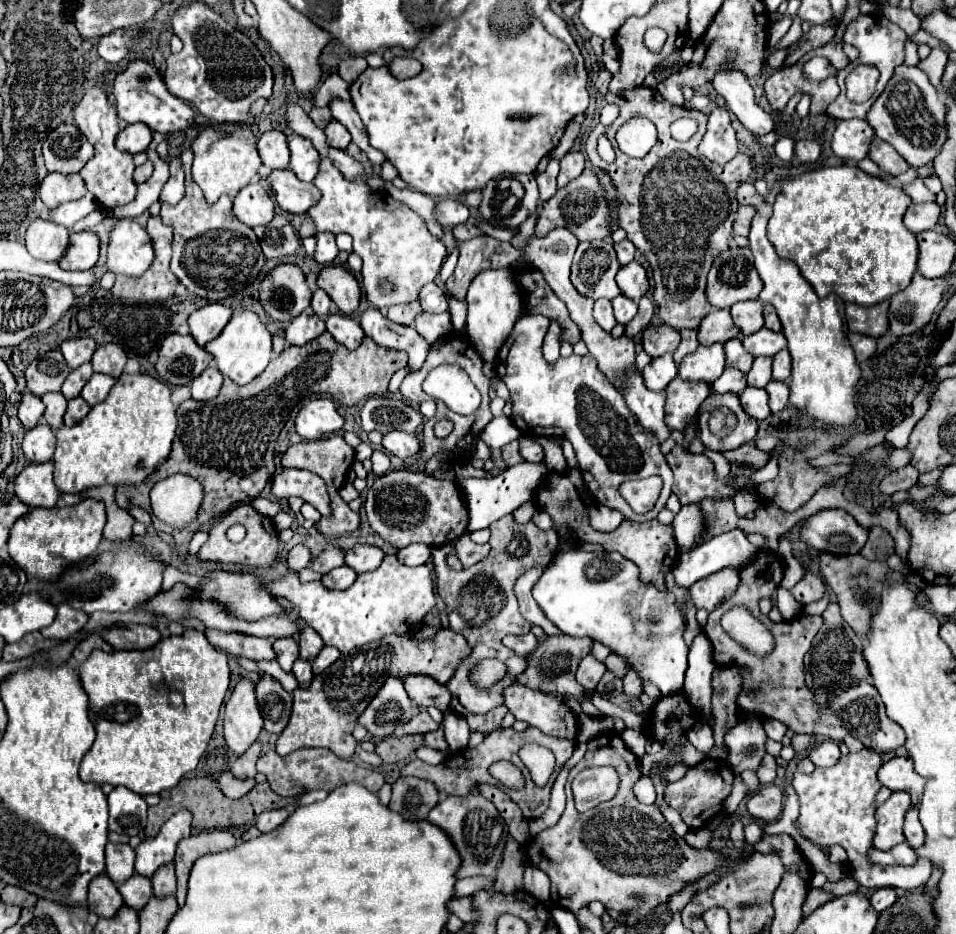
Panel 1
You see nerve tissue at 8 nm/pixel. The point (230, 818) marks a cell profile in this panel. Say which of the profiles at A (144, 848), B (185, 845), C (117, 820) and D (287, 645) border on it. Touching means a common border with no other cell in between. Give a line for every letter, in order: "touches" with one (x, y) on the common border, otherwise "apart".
A: touches (169, 817)
B: touches (213, 829)
C: touches (146, 822)
D: apart

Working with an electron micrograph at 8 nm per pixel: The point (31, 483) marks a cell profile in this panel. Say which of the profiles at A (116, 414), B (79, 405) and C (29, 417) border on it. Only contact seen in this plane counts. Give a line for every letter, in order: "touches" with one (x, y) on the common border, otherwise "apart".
A: touches (53, 477)
B: apart
C: apart

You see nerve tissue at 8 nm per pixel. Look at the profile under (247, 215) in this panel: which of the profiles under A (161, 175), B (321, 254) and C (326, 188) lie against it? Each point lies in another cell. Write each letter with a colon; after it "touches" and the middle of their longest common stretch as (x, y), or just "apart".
A: apart
B: apart
C: apart

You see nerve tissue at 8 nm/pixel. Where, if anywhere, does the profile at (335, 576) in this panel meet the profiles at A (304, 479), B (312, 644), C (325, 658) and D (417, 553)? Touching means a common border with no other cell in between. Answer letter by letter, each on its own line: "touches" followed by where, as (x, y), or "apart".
A: apart
B: apart
C: apart
D: apart

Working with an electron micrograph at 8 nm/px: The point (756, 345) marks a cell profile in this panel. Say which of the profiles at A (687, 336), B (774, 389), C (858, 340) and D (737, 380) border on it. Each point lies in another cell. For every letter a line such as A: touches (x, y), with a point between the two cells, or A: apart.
A: apart
B: apart
C: apart
D: apart

